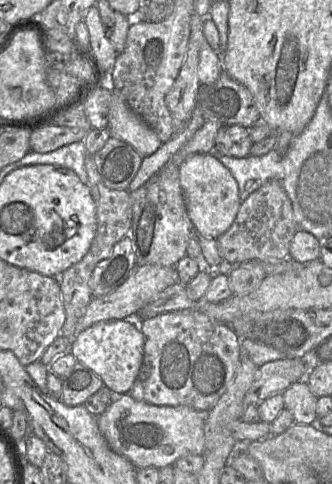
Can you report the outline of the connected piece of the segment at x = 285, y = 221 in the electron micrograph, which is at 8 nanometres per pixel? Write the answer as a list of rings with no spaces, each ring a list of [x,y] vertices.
[[[270,180],[241,202],[231,227],[217,239],[223,265],[277,261],[289,257],[290,243],[299,230],[292,202],[278,180]]]

